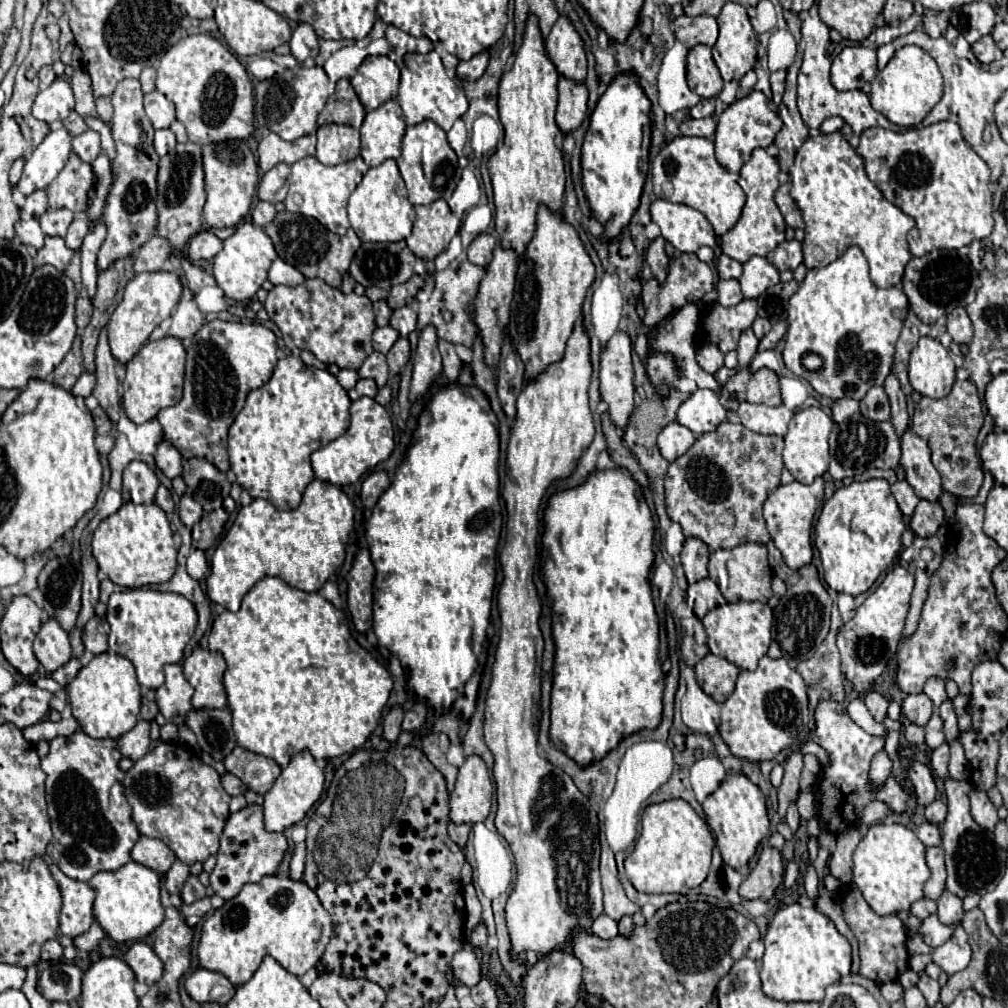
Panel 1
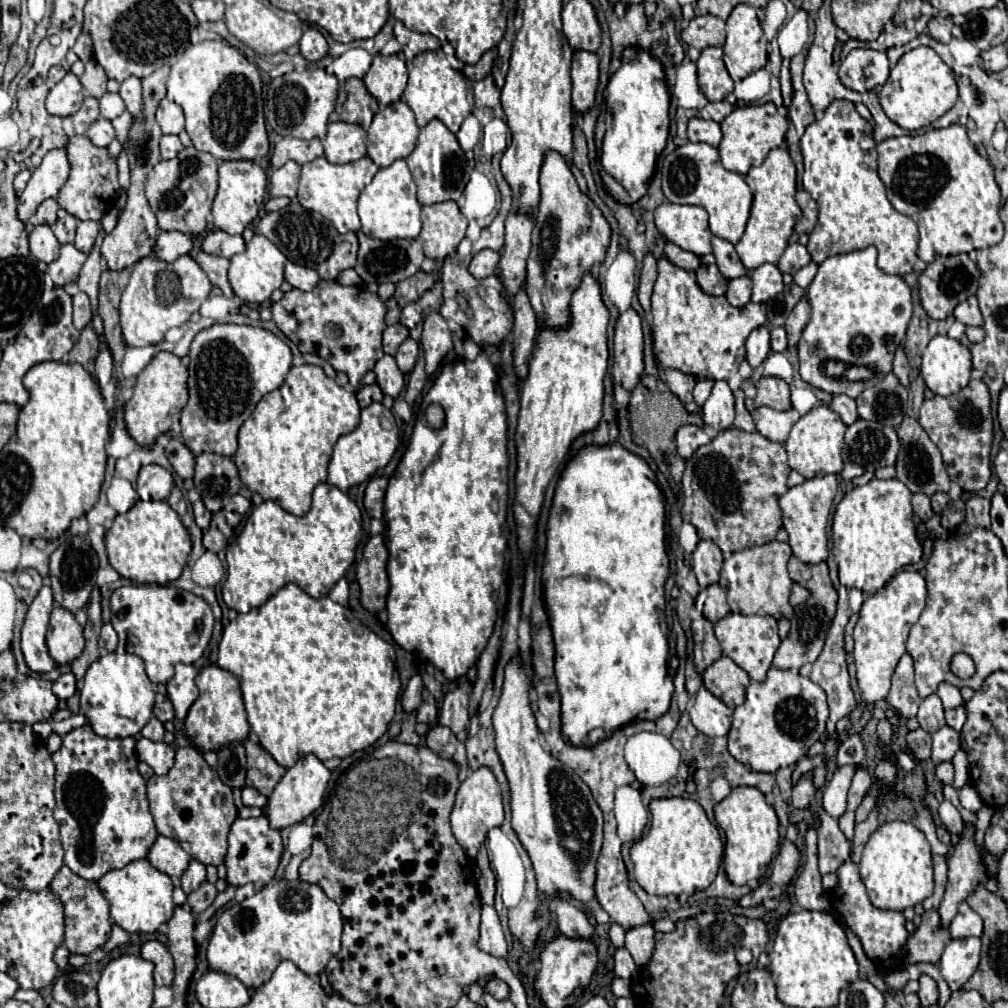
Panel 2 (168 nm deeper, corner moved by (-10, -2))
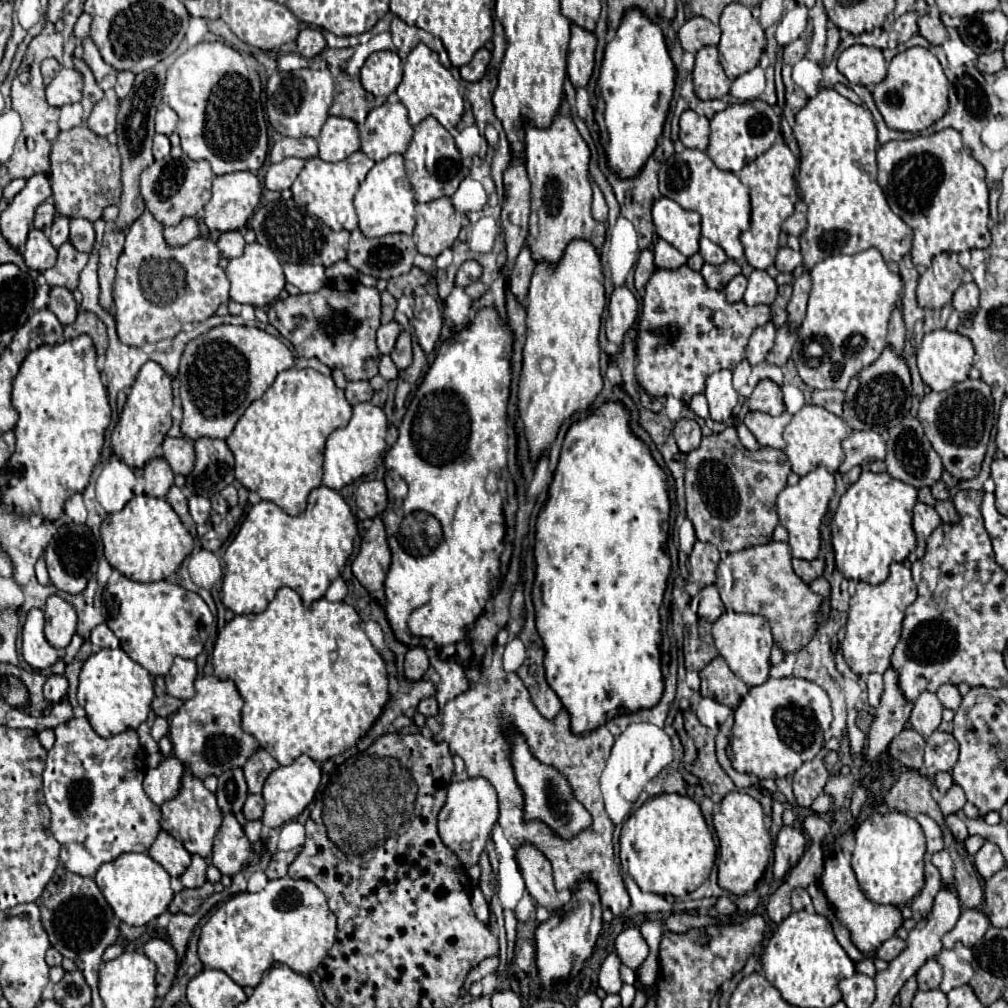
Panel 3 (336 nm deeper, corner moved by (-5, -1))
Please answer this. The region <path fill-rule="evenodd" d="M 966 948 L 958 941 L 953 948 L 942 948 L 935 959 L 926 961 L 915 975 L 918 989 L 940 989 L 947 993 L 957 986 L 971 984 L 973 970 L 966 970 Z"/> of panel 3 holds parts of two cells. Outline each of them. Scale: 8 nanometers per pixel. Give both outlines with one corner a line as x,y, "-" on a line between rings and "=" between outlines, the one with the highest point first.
954,943
950,949
942,948
935,957
943,970
939,989
947,993
957,986
969,985
973,979
973,970
966,970
966,945
=
936,959
926,961
915,975
918,989
921,991
939,989
942,976
942,966
940,966
940,963

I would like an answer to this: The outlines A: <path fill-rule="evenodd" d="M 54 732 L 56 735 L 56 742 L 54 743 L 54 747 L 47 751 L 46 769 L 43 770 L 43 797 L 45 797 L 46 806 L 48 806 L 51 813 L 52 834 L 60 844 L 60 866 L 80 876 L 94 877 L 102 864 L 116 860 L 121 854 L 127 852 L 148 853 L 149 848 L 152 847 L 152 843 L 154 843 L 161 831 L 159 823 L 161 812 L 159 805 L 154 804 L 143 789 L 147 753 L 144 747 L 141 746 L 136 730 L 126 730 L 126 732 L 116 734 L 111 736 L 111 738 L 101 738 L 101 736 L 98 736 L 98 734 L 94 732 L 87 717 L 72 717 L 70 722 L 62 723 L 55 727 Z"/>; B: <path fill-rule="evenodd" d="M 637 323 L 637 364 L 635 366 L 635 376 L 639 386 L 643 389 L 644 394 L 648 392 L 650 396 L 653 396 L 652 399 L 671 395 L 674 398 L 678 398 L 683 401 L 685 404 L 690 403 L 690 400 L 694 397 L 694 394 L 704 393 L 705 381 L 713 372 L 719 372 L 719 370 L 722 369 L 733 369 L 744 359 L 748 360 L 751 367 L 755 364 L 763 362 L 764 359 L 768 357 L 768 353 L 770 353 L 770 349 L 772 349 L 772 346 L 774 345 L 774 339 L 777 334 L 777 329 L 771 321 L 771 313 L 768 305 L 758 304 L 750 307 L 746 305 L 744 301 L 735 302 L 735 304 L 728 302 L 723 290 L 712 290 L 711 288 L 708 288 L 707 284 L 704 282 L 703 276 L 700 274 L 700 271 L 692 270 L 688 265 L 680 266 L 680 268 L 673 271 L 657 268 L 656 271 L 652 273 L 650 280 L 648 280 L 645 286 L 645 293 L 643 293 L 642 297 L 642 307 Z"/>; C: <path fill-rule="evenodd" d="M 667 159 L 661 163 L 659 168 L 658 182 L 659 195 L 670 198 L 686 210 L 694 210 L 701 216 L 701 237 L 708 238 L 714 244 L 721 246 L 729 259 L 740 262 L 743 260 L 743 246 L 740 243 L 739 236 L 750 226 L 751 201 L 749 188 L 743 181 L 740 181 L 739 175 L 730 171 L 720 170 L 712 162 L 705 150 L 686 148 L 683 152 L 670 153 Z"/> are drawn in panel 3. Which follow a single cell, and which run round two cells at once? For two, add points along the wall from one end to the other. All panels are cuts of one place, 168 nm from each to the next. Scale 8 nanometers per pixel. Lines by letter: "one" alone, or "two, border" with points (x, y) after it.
A: one
B: two, border (770, 321), (759, 325), (749, 336), (745, 347), (745, 358)
C: one

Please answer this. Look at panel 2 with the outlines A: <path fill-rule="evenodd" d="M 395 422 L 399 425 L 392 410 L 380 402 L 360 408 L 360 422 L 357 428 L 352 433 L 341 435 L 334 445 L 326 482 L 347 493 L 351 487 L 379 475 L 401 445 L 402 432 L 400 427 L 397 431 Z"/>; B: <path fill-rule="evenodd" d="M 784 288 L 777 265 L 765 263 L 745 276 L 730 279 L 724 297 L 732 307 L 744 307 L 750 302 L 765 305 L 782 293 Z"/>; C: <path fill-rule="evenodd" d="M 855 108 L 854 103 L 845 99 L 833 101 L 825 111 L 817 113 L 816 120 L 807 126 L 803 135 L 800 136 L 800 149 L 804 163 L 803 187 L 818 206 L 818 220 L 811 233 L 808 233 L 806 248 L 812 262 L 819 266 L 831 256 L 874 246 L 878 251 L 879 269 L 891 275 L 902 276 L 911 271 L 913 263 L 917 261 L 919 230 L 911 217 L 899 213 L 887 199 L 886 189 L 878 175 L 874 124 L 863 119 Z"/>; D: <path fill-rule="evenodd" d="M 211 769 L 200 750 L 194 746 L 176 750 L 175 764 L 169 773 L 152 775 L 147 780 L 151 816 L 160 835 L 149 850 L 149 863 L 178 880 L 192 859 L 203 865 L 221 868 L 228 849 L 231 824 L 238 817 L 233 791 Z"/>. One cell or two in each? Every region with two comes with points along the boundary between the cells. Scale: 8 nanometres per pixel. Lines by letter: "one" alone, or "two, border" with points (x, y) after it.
A: one
B: two, border (748, 274), (751, 279), (750, 301)
C: one
D: two, border (160, 834), (172, 837), (192, 858)

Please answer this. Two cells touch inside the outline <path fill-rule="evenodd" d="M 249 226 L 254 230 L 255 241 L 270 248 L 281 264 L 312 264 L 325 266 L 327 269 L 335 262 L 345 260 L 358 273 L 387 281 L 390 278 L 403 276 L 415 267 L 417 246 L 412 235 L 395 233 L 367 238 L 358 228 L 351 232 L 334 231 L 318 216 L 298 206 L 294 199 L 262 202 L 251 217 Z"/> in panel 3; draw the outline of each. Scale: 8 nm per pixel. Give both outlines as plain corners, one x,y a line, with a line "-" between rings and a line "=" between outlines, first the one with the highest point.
294,199
262,202
251,217
249,226
254,230
255,241
270,248
281,264
312,264
327,269
347,258
351,232
331,230
318,216
298,206
=
356,228
350,233
345,261
348,261
348,264
358,273
389,281
390,278
407,274
412,267
415,267
415,256
417,256
417,246
412,235
395,233
377,238
367,238
360,229

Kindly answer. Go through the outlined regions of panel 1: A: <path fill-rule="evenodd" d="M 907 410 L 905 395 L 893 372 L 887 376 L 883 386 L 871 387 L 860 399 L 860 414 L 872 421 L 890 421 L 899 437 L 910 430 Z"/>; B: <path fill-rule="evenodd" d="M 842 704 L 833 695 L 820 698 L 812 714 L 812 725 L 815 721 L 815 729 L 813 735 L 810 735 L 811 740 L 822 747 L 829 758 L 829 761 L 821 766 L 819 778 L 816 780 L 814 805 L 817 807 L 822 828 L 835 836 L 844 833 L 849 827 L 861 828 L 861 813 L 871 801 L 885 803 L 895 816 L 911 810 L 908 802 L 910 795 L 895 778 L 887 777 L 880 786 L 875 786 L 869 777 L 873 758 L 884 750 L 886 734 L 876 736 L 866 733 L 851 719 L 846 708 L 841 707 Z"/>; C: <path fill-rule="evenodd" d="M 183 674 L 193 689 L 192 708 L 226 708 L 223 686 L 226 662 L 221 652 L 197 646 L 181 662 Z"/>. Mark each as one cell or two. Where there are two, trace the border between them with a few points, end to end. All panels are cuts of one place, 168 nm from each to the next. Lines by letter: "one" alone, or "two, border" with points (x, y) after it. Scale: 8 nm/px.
A: two, border (881, 386), (884, 388), (889, 402), (890, 420)
B: one
C: one

